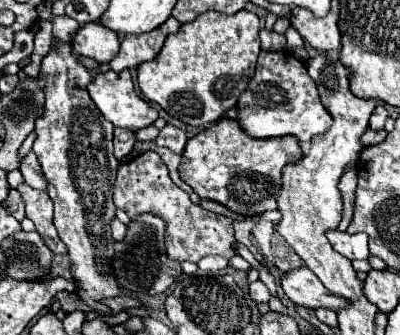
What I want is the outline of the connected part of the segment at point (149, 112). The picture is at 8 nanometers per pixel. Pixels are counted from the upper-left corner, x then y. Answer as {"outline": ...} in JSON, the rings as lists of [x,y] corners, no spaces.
{"outline":[[[106,71],[106,73],[96,73],[92,83],[88,83],[88,93],[94,101],[94,105],[100,109],[100,113],[104,115],[104,119],[108,119],[110,123],[114,123],[114,127],[124,127],[130,131],[138,131],[146,125],[150,125],[156,117],[158,111],[148,105],[148,101],[144,101],[132,83],[132,75],[130,71],[122,71],[122,73],[114,73],[114,71]]]}

